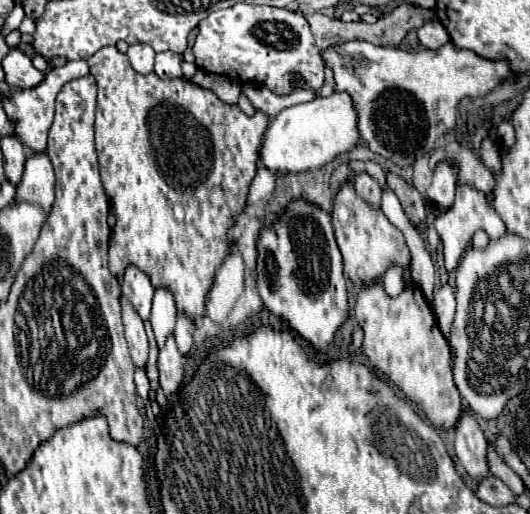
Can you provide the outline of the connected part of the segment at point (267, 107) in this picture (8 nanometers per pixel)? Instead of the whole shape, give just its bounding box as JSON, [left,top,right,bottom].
[243,84,315,120]

